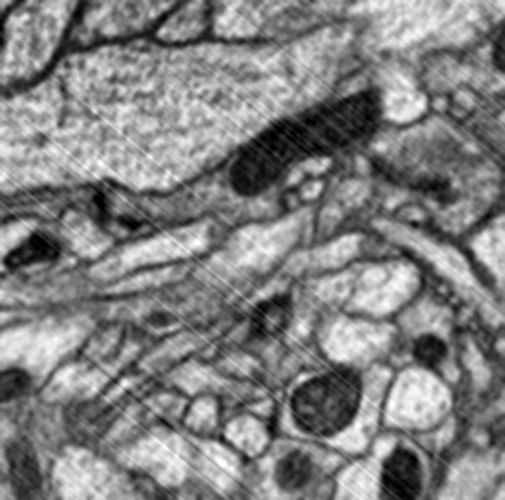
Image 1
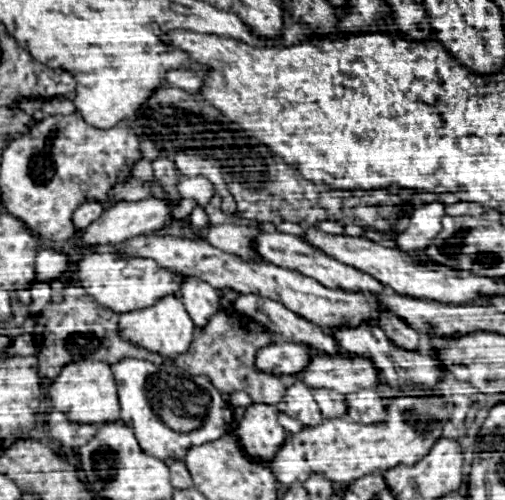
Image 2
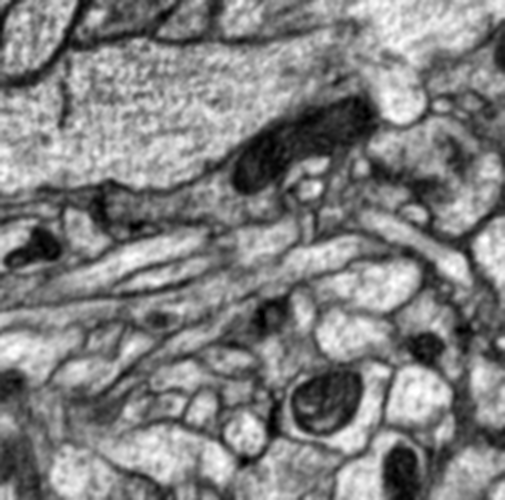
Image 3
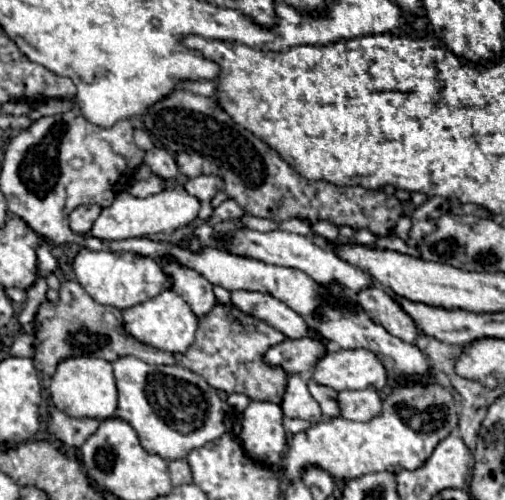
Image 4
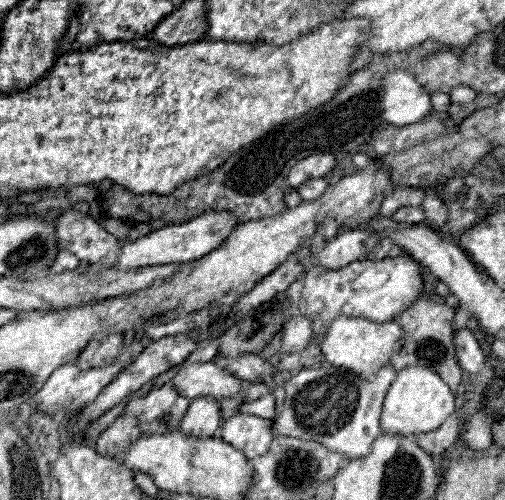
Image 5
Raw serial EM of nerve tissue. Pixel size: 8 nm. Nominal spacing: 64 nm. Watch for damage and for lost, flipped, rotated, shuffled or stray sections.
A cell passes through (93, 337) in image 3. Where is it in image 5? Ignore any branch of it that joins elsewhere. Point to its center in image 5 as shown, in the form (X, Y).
(97, 354)

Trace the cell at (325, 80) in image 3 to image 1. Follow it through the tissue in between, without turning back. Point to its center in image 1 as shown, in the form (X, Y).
(350, 65)

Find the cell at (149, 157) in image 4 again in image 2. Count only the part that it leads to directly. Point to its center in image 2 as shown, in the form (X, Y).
(165, 172)

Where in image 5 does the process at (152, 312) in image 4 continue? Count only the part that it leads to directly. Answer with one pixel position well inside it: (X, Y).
(357, 345)

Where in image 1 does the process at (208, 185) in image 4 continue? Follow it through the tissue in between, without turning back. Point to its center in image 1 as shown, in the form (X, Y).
(309, 191)

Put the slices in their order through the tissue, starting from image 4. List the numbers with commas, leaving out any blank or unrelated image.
4, 2, 3, 1, 5

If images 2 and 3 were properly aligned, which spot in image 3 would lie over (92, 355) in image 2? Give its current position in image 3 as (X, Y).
(412, 355)

